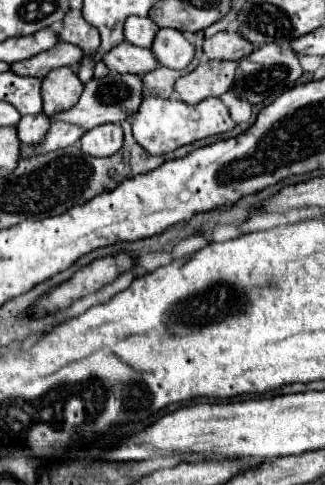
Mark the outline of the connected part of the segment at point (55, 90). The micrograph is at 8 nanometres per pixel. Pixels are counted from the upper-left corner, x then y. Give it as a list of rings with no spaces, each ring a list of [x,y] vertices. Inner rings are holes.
[[[70,67],[52,69],[42,79],[42,101],[44,113],[62,113],[76,105],[82,93],[82,81]]]

